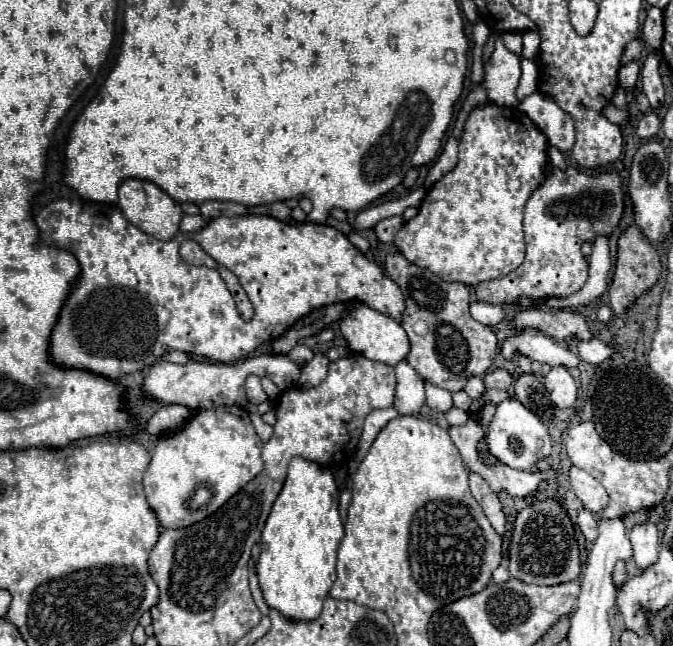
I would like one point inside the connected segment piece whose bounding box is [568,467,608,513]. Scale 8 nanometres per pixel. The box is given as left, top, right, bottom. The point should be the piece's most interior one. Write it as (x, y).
(593, 495)

